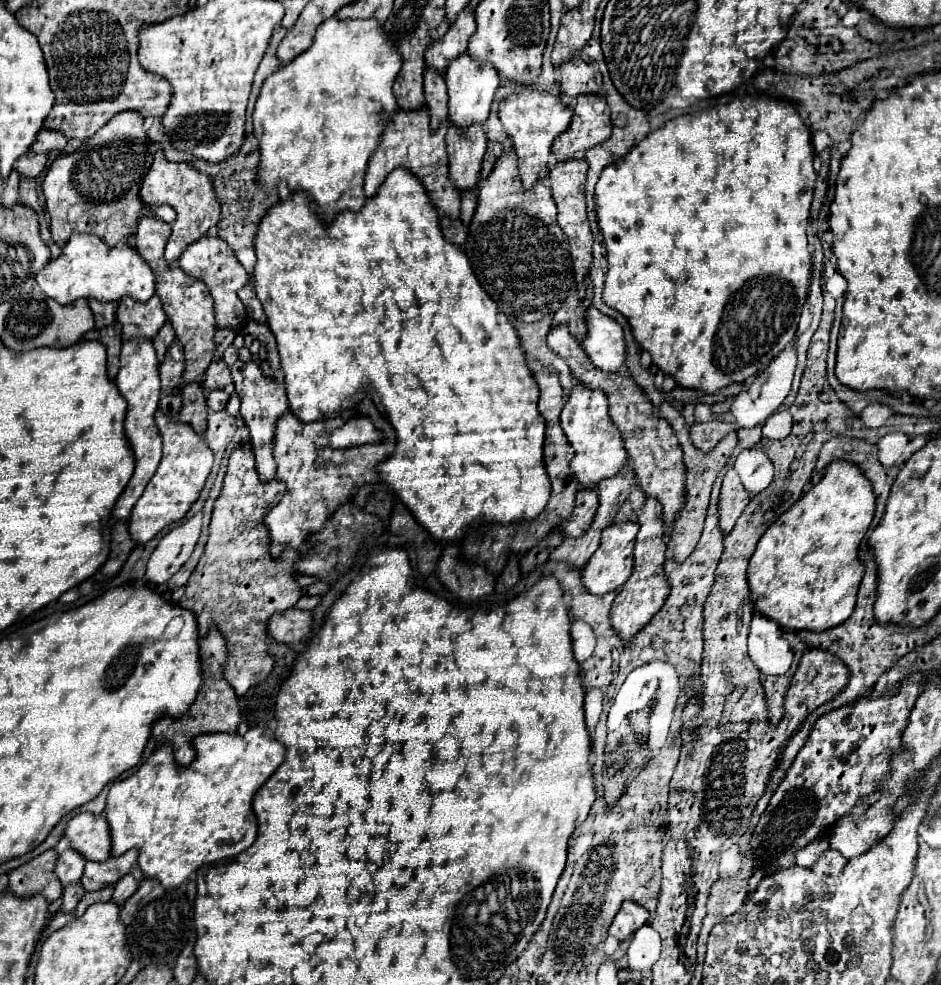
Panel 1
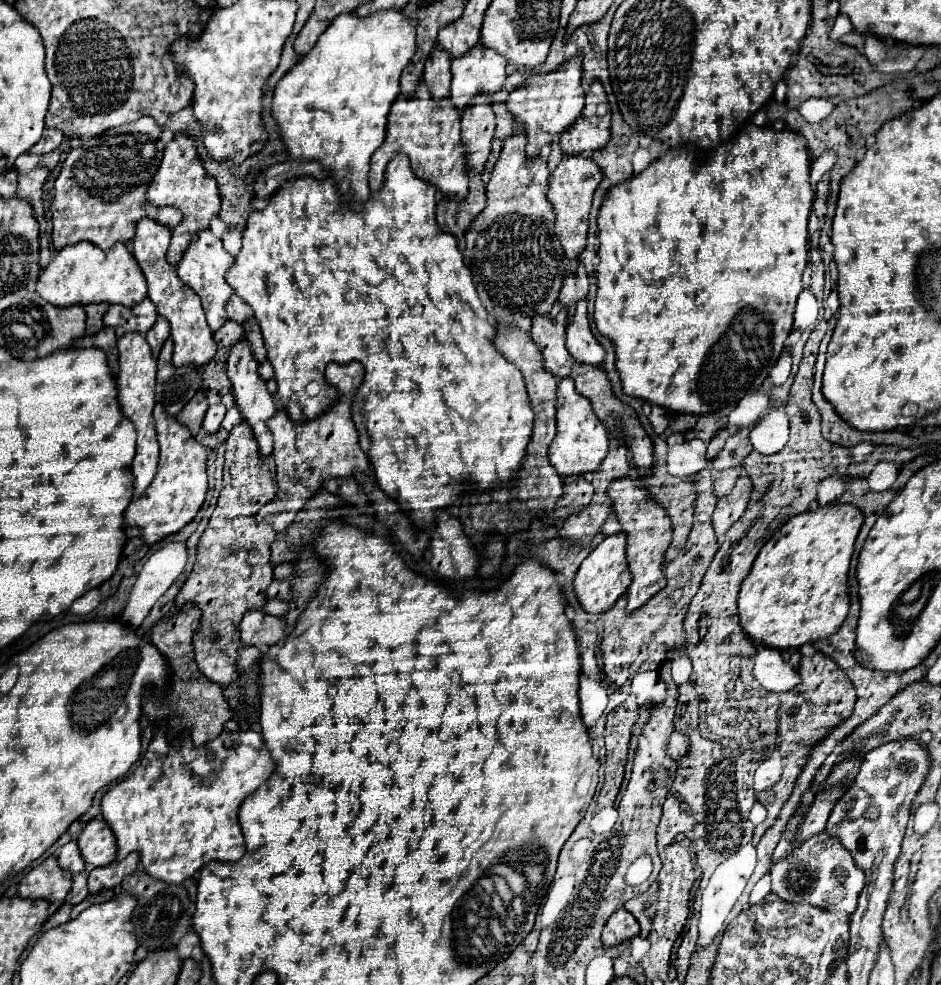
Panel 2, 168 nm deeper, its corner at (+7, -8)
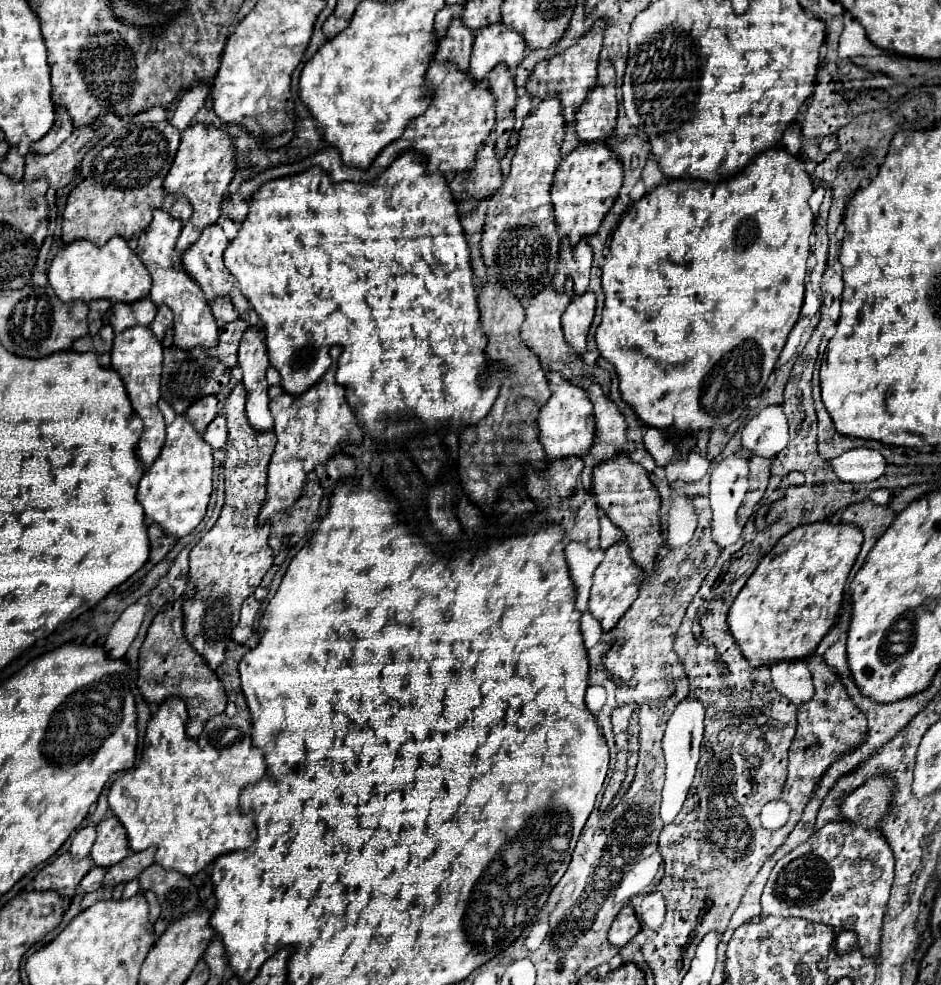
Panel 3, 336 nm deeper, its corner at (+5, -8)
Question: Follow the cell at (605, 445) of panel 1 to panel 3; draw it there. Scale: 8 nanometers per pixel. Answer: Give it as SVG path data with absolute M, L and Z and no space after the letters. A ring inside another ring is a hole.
M557 372L547 374L551 398L541 408L537 416L537 430L539 430L539 442L547 454L547 458L563 458L563 456L581 456L587 452L593 444L595 436L595 420L593 420L593 404L587 398L587 392L565 378L561 378Z

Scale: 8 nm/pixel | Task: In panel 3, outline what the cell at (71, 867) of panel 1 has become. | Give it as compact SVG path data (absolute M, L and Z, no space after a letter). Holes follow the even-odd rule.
M93 824L81 828L81 830L75 834L73 842L71 842L71 850L69 850L69 852L73 854L73 858L85 858L85 856L89 856L95 838L97 838L97 834L95 834L95 826L93 826Z

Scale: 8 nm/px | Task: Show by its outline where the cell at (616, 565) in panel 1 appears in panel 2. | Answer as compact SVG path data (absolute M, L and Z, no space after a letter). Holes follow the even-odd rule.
M619 532L613 536L605 536L593 550L591 554L581 562L577 574L575 574L575 594L587 612L605 612L613 606L613 602L625 594L625 590L631 584L631 572L627 570L627 560L625 560L625 544L627 544L627 534Z

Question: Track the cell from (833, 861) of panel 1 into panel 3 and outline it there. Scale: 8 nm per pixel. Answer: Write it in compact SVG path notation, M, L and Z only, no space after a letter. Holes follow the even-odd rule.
M843 820L829 822L821 830L813 832L807 842L799 844L775 864L761 896L763 916L807 918L811 922L823 922L833 928L855 930L855 934L859 934L863 954L879 954L881 922L889 898L889 888L893 882L893 864L895 858L891 854L891 846L887 846L887 840L881 830L859 830L859 826L849 826L849 822Z

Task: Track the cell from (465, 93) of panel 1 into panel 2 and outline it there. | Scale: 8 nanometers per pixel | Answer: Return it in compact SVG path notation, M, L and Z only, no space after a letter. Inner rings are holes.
M477 44L471 48L465 56L455 58L451 62L451 102L459 112L465 110L465 106L477 98L477 94L485 94L485 98L493 96L497 90L501 90L507 72L505 72L507 60L501 58L495 50L483 48Z

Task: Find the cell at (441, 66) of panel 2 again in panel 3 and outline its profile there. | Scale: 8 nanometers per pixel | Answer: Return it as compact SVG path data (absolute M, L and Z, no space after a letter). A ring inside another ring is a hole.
M455 18L439 42L435 62L457 62L461 70L467 70L473 42L475 42L475 32L467 30L461 18Z

